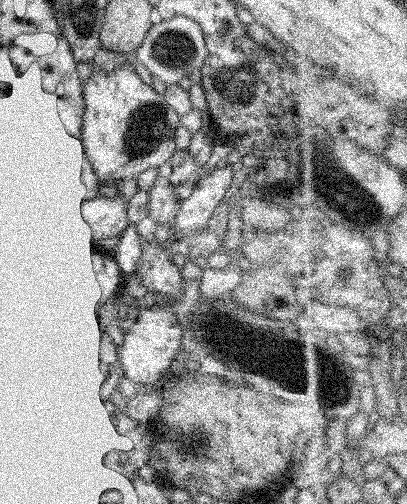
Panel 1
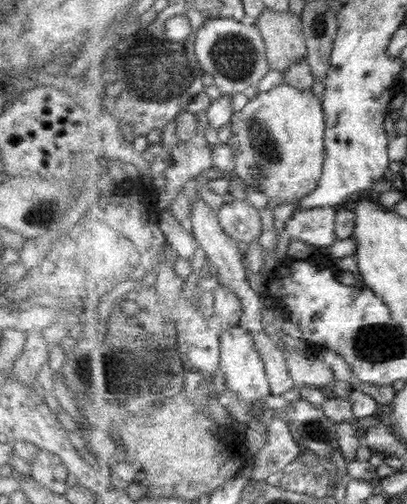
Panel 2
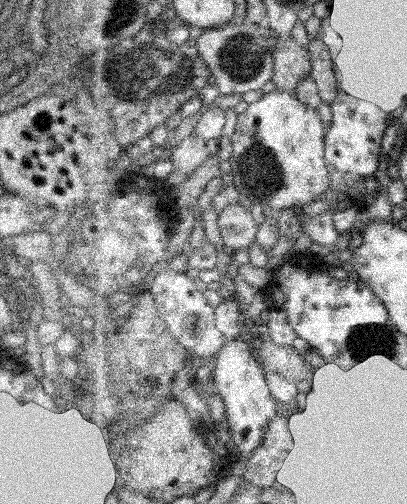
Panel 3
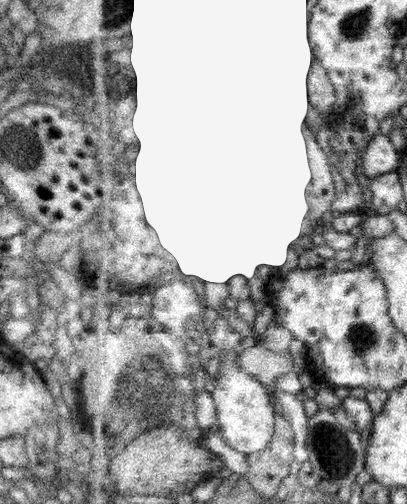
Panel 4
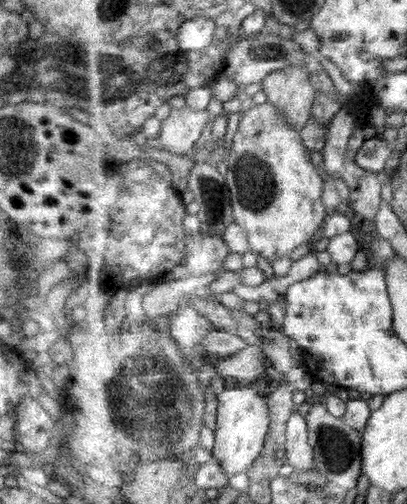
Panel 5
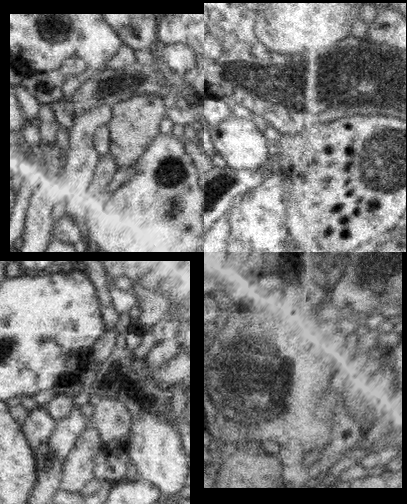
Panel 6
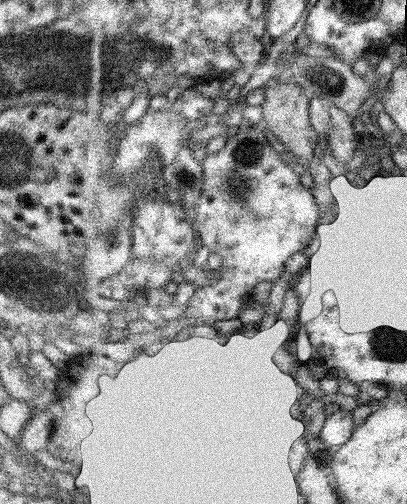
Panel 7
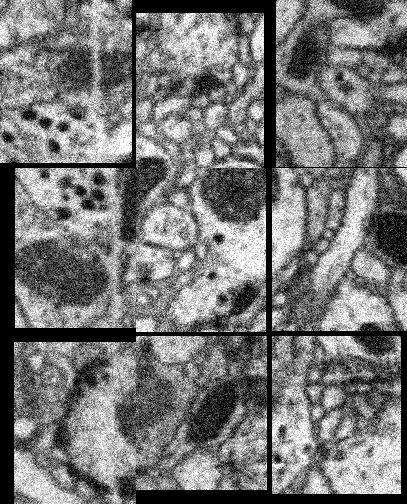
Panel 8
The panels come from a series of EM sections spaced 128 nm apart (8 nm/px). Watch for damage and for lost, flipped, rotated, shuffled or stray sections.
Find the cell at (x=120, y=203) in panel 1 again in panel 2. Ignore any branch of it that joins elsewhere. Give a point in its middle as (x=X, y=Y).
(x=316, y=228)

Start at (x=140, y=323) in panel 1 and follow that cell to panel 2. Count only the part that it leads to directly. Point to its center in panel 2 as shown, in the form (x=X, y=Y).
(x=245, y=374)

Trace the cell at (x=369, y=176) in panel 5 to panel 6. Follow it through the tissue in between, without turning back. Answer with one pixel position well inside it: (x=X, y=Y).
(x=80, y=157)

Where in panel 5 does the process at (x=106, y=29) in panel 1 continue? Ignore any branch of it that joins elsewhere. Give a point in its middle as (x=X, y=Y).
(x=291, y=91)

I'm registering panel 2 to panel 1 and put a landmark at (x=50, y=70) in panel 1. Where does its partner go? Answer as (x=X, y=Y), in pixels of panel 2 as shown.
(x=355, y=62)

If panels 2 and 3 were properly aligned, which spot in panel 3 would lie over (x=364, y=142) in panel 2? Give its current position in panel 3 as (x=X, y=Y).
(x=364, y=142)

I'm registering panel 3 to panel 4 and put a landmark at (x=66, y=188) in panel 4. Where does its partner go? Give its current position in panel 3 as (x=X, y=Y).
(x=60, y=188)

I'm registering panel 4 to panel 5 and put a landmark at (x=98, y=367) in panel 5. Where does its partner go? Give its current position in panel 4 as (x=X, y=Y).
(x=101, y=366)

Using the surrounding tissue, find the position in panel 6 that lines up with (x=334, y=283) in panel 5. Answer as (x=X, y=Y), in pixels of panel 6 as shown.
(x=49, y=282)

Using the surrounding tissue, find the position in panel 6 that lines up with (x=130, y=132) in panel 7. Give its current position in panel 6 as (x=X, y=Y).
(x=271, y=142)

